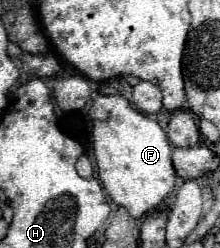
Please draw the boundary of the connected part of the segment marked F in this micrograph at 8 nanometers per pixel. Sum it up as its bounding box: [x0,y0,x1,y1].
[89,96,177,220]

